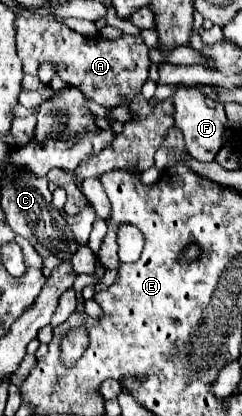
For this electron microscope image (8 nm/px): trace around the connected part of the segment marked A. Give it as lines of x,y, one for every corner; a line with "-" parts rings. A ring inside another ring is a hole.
16,18
16,44
18,52
24,58
56,64
56,72
66,84
80,88
88,98
106,108
120,106
118,96
134,96
148,80
148,46
142,42
140,36
124,34
118,40
102,40
94,36
88,40
54,20

